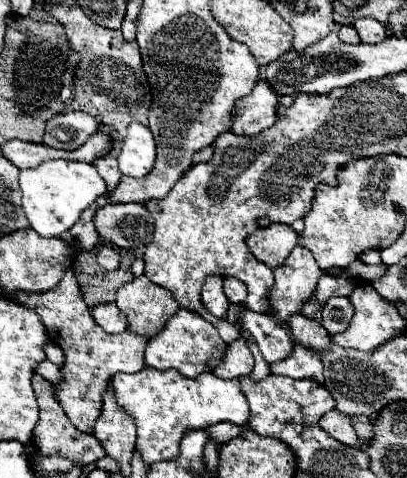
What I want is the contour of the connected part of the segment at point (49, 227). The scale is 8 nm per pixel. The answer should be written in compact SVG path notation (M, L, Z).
M45 161L39 167L23 169L19 183L23 191L23 211L41 237L61 237L67 233L79 221L81 211L99 195L107 193L103 177L91 163L83 161Z

